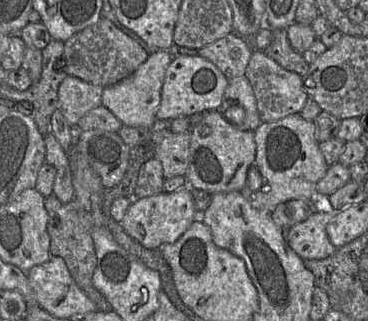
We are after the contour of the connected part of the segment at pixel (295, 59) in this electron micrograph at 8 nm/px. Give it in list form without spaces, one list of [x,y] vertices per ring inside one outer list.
[[[272,29],[272,41],[264,49],[264,53],[278,65],[300,76],[306,74],[309,64],[305,62],[302,54],[294,51],[287,38],[286,29]]]

